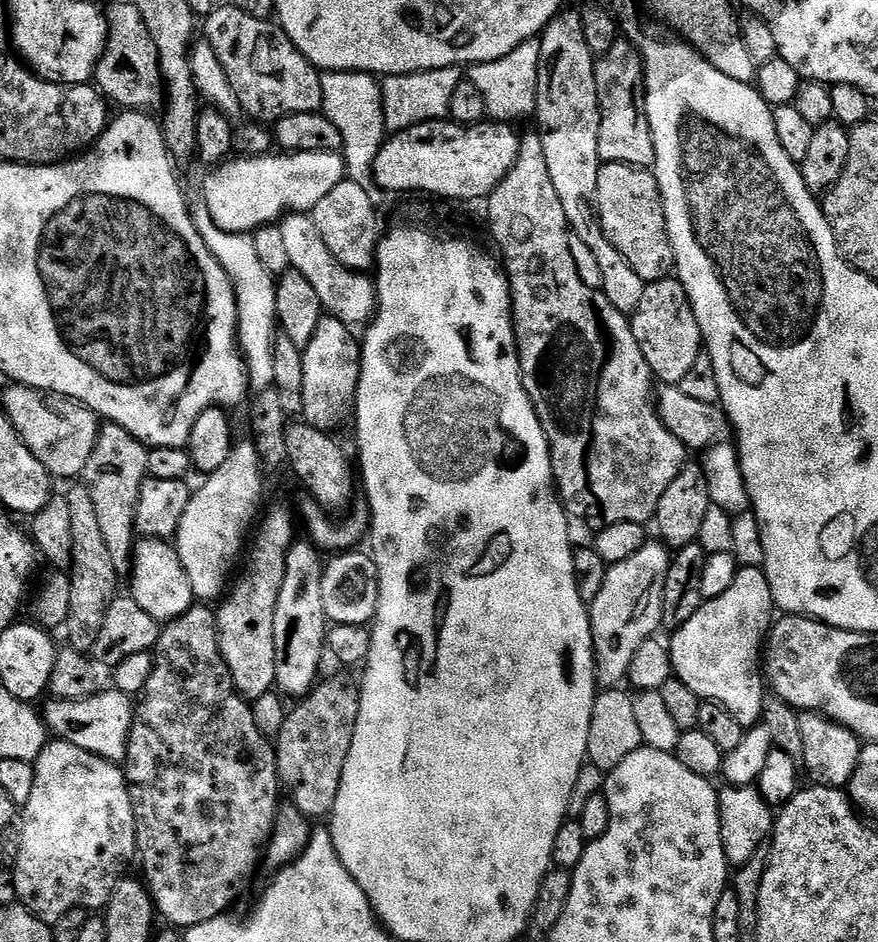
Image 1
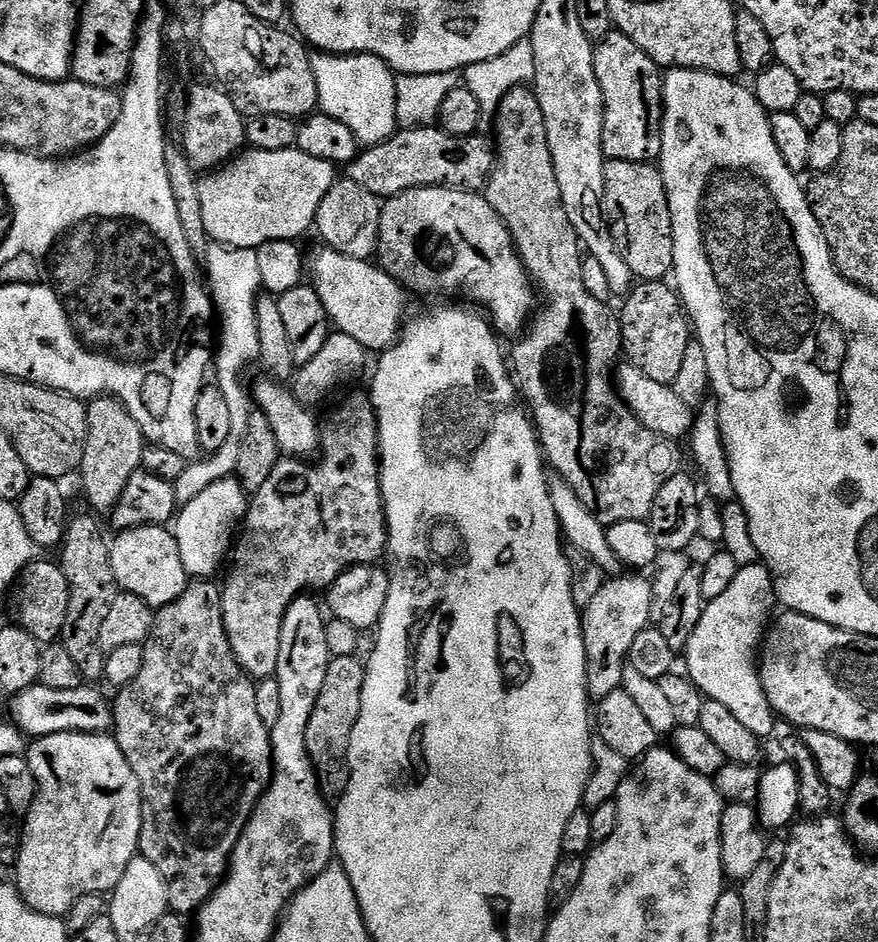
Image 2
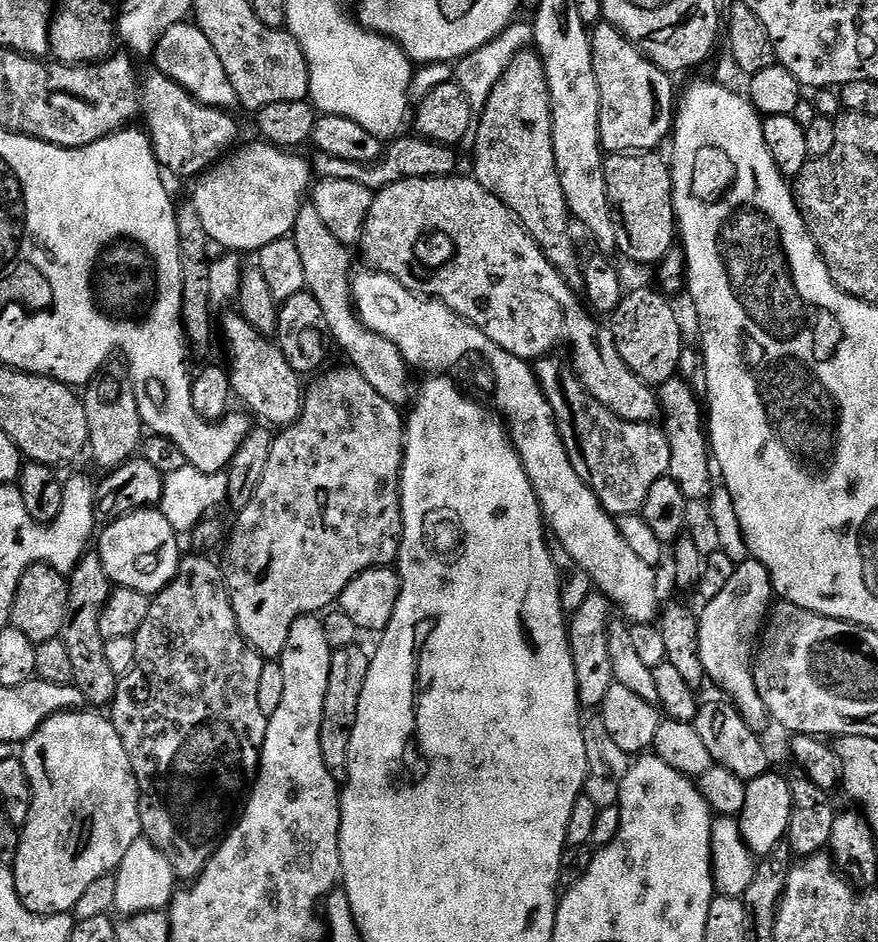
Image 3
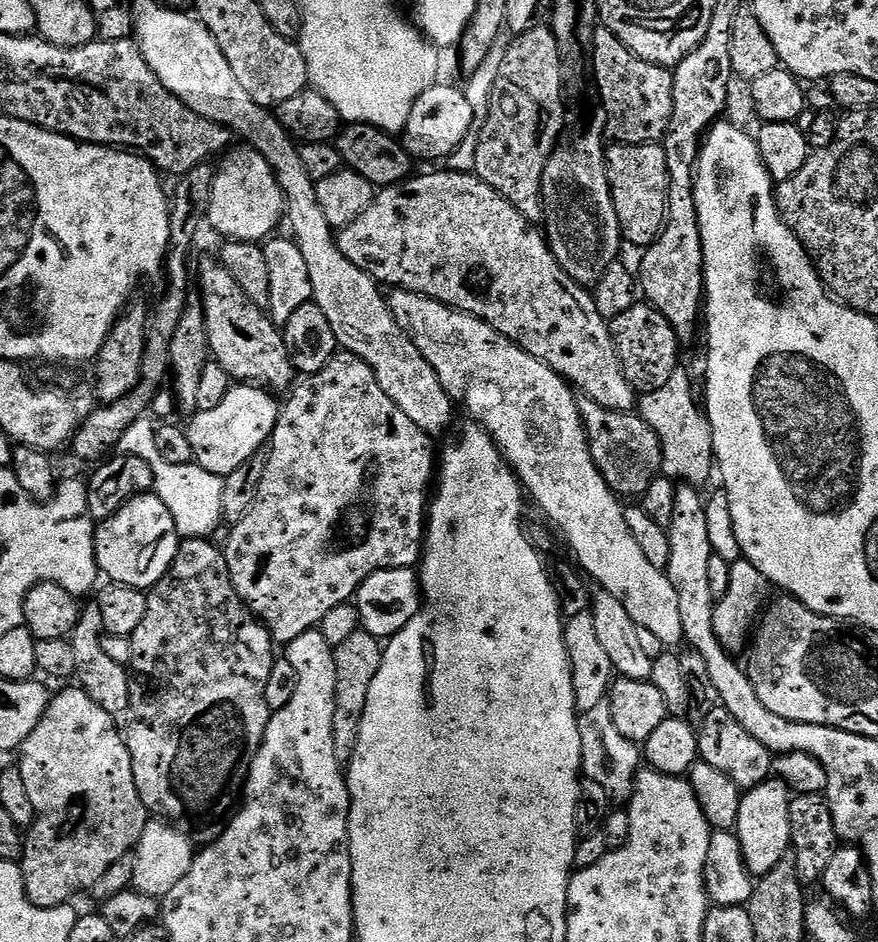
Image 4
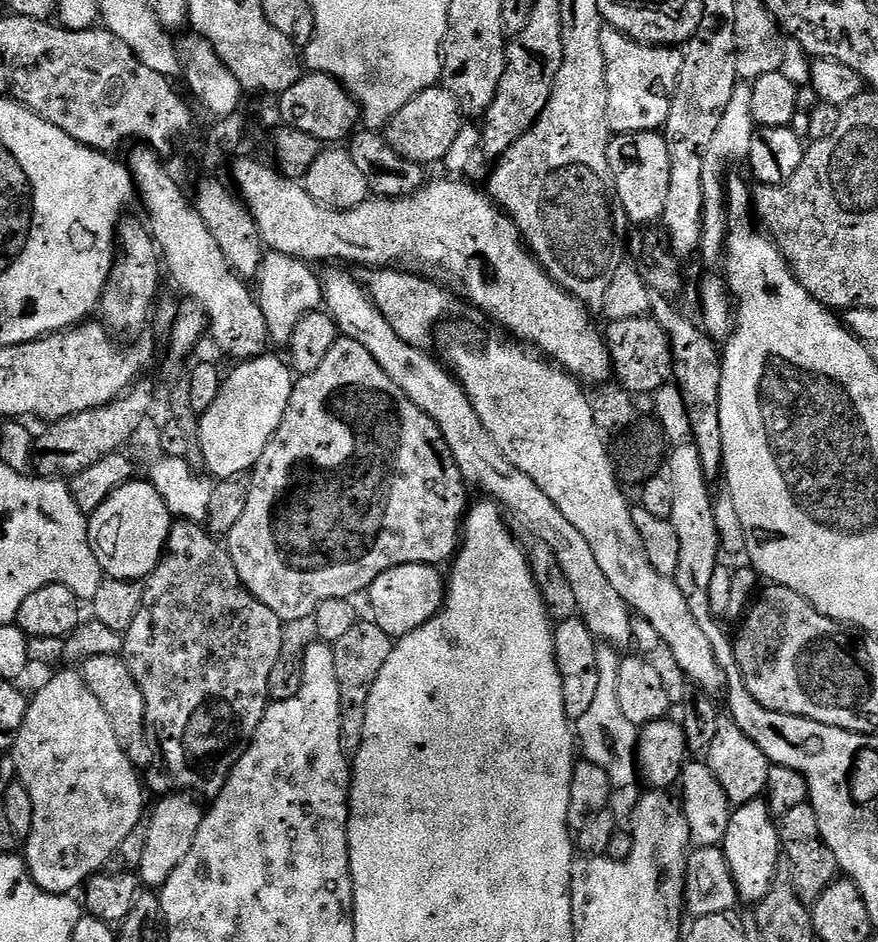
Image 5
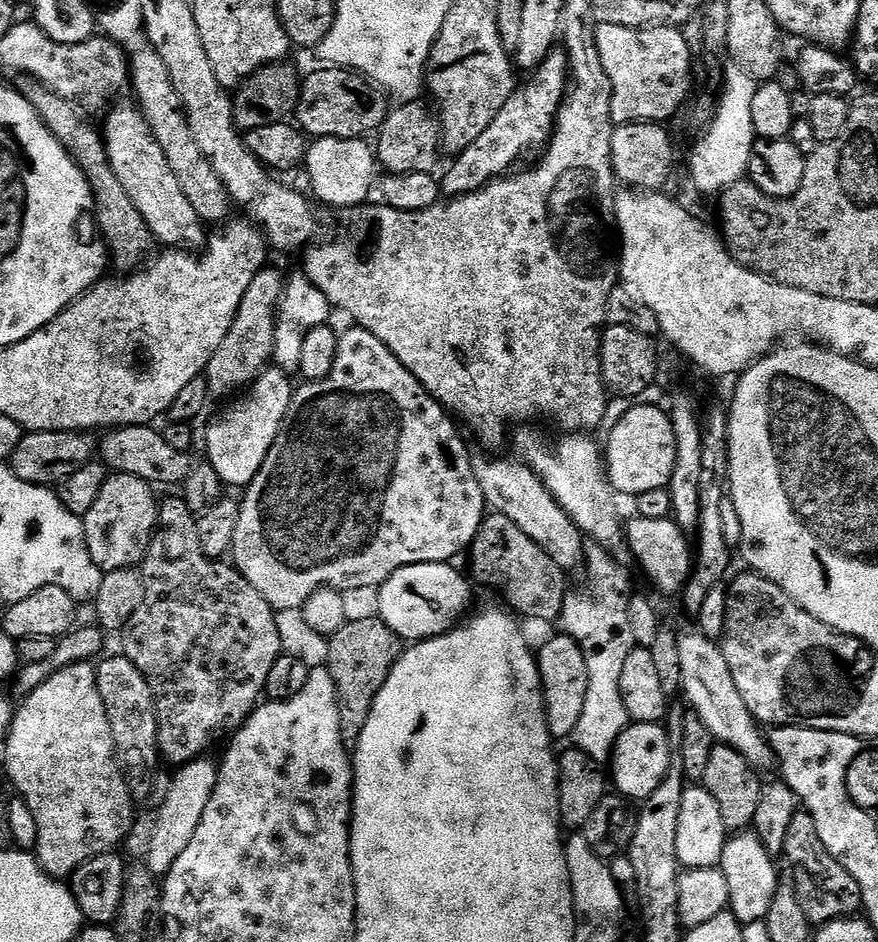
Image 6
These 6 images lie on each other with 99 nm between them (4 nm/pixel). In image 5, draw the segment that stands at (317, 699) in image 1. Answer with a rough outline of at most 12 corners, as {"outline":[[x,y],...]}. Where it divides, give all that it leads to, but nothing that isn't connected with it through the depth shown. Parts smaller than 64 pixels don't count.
{"outline":[[357,622],[332,649],[340,741],[360,748],[370,690],[393,637]]}

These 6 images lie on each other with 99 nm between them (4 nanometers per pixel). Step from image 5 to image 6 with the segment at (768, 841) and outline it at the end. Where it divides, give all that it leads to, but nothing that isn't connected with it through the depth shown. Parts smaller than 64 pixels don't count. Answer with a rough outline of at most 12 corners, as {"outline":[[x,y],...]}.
{"outline":[[744,830],[719,862],[742,926],[767,921],[776,863]]}

